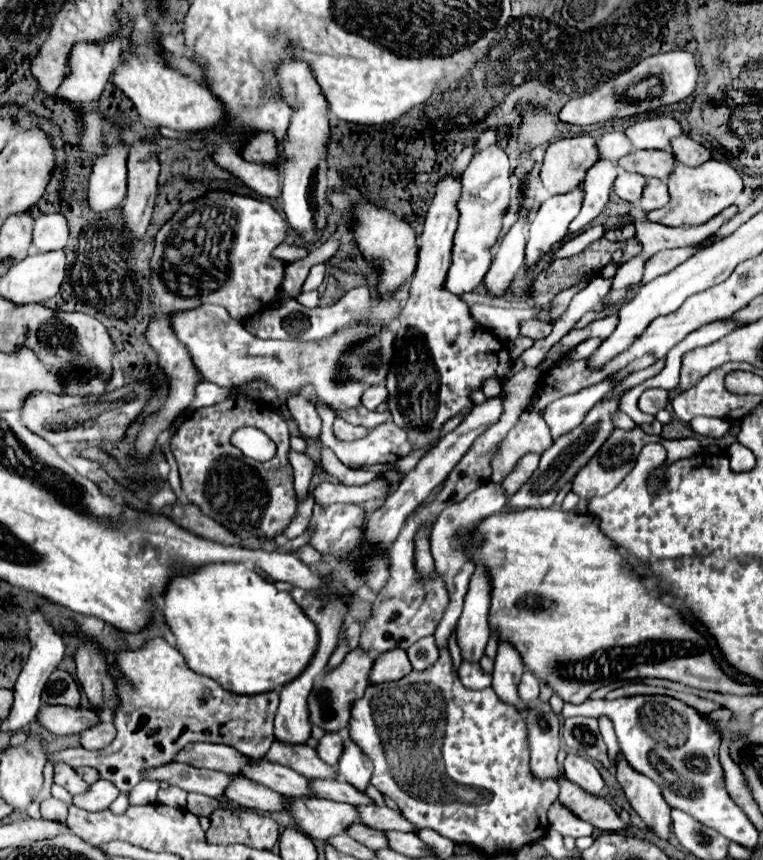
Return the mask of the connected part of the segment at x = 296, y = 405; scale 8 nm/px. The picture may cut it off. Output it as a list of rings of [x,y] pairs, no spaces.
[[[292,393],[292,395],[286,395],[286,407],[290,409],[292,417],[296,419],[300,433],[306,439],[318,439],[322,421],[314,409],[314,403],[308,397],[304,397],[302,393]]]

